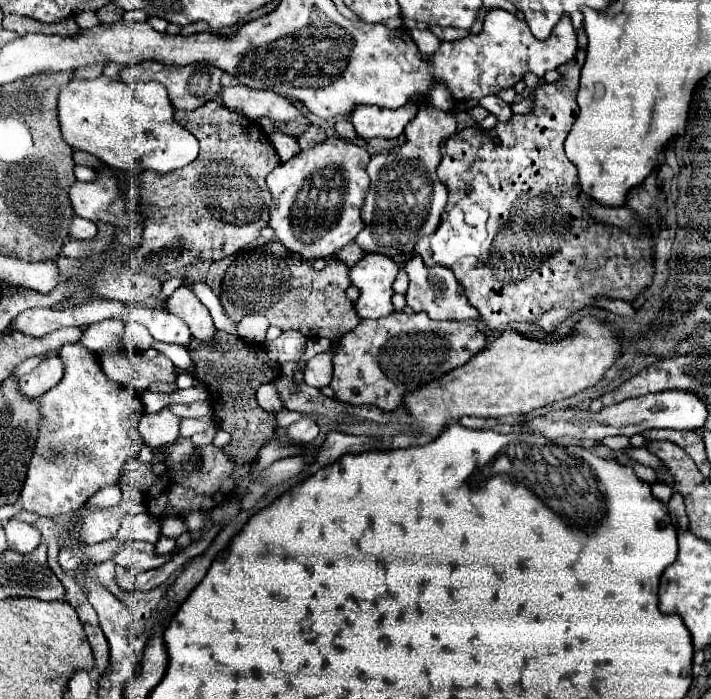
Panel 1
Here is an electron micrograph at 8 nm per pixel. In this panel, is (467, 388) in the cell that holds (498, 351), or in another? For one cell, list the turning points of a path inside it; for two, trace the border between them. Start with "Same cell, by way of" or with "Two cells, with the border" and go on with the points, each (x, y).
Same cell, by way of (471, 388)

